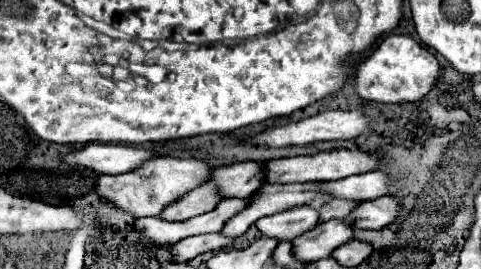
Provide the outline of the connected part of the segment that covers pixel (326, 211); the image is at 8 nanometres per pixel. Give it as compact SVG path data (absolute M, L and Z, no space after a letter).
M330 198L322 208L320 208L320 220L318 222L326 222L326 220L332 220L332 218L340 218L344 220L352 210L354 206L358 206L358 202L350 202L350 200L334 200Z

